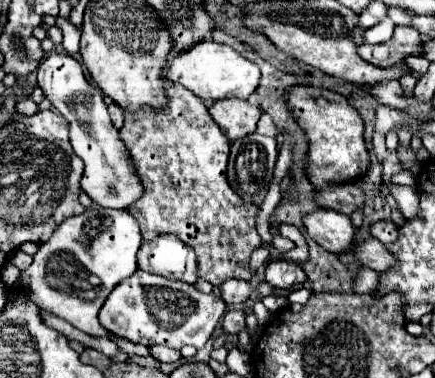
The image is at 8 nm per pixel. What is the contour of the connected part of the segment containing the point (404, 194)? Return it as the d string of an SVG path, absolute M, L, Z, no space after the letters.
M391 186L391 194L399 204L399 210L405 218L413 218L419 214L419 196L411 186Z

